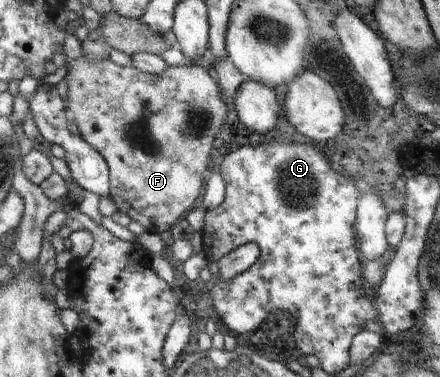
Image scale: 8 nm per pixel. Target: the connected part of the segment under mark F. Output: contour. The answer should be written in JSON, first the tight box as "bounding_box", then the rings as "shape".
{"bounding_box":[64,56,234,234],"shape":[[[80,56],[78,60],[70,59],[70,62],[64,66],[66,68],[66,86],[68,86],[68,106],[66,111],[69,113],[69,118],[78,127],[78,136],[81,137],[87,144],[90,144],[94,150],[100,152],[100,156],[104,158],[109,169],[109,184],[110,184],[110,200],[114,202],[118,210],[130,214],[132,221],[140,223],[146,231],[150,233],[160,234],[168,229],[171,229],[175,223],[179,223],[186,215],[199,204],[200,197],[205,186],[206,174],[209,171],[209,162],[211,160],[211,150],[216,138],[216,133],[222,125],[234,118],[225,106],[222,100],[223,94],[209,74],[209,68],[206,63],[192,63],[186,66],[169,66],[156,76],[144,74],[133,67],[122,67],[114,64],[112,60],[100,60],[100,62],[90,62],[86,56]]]}

